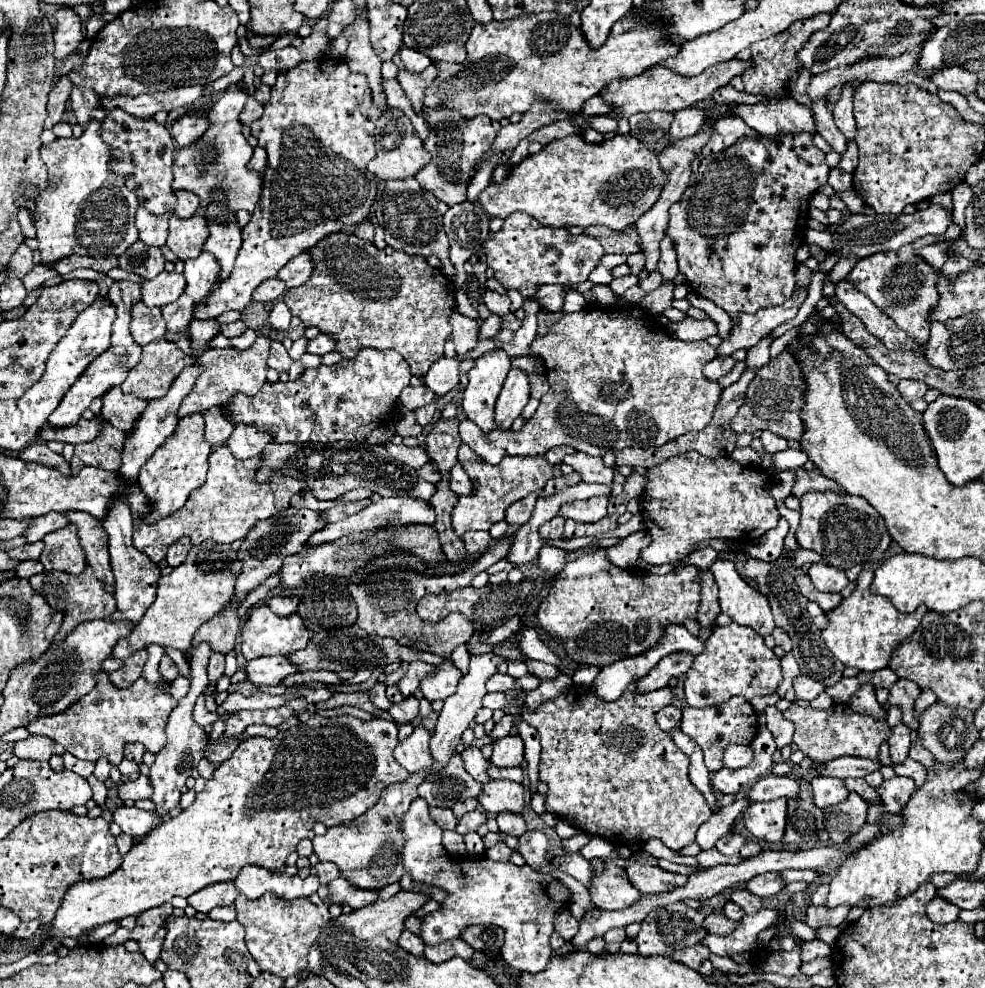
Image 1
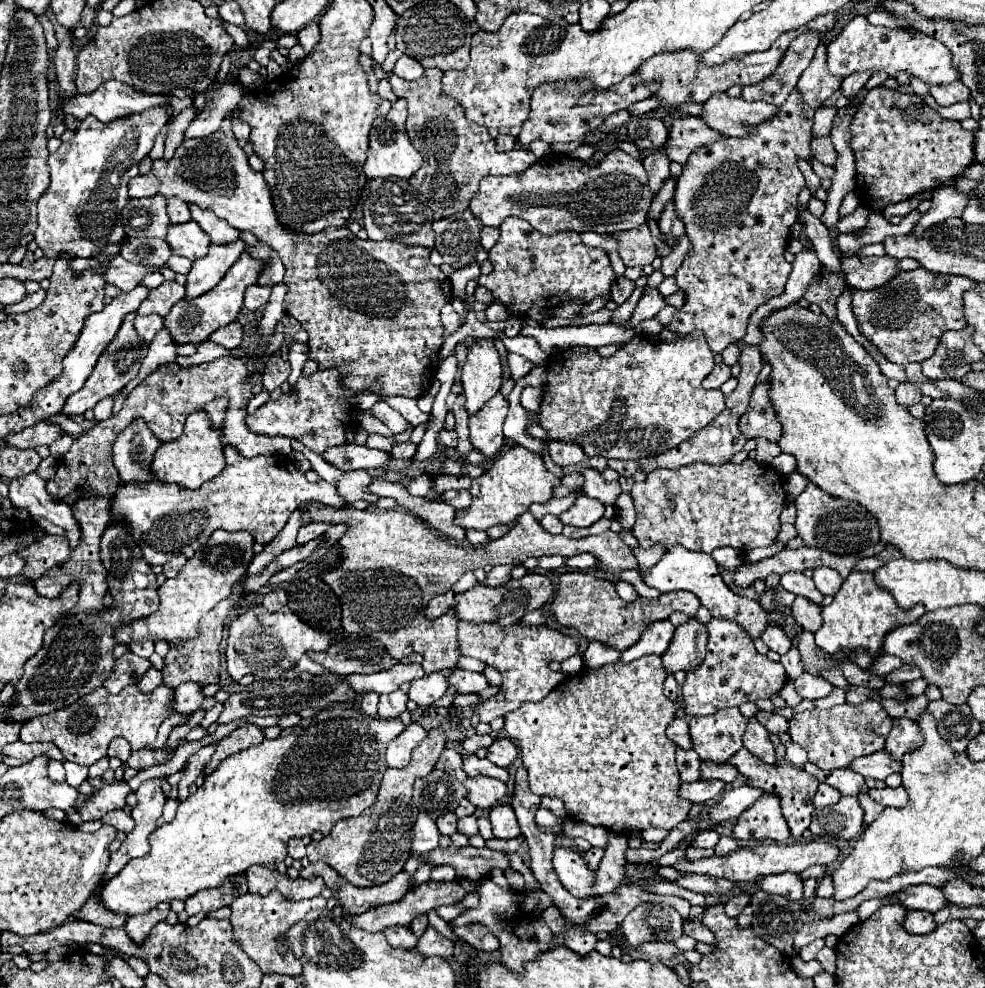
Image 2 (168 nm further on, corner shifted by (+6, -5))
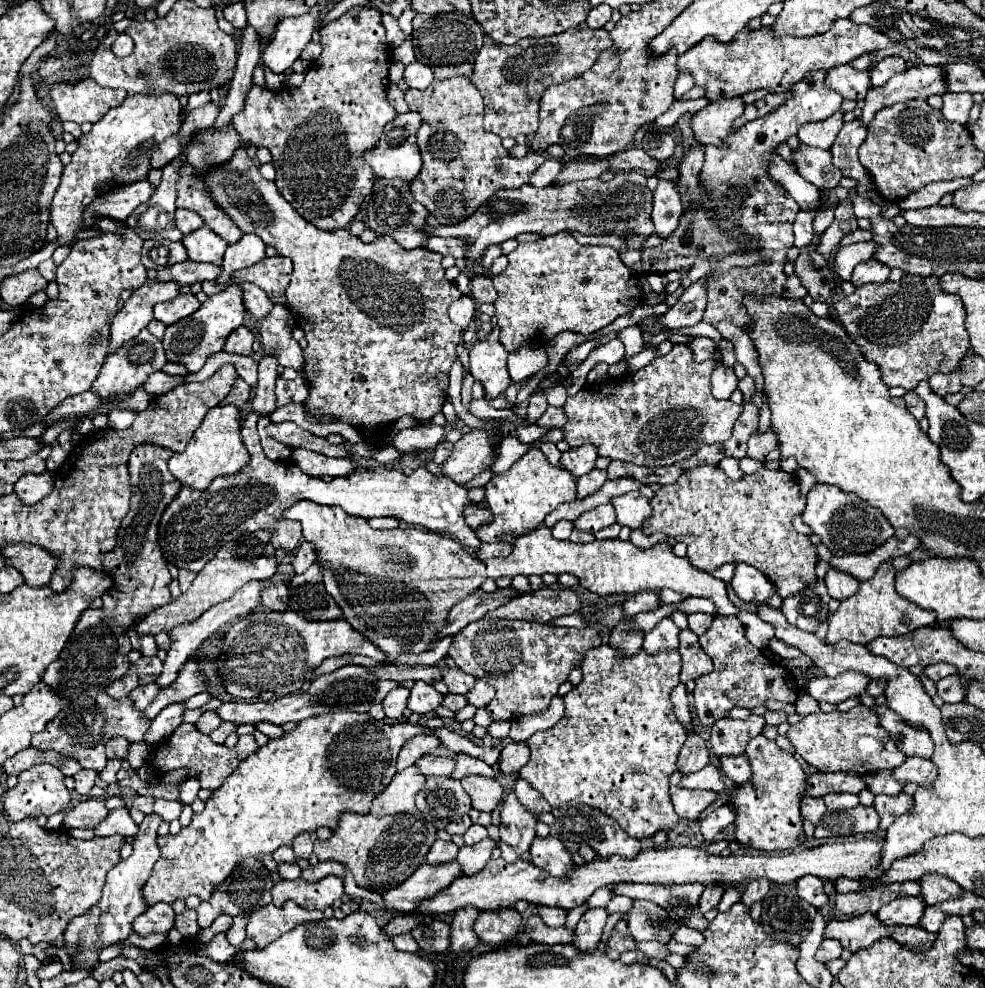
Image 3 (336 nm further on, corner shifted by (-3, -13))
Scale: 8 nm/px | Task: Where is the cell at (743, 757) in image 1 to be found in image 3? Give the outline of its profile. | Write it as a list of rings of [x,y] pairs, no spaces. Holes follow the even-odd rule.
[[[708,764],[708,766],[704,766],[702,770],[684,776],[680,784],[682,784],[684,788],[702,788],[702,790],[722,792],[722,790],[724,790],[724,776],[722,776],[722,772],[720,772],[716,766]]]

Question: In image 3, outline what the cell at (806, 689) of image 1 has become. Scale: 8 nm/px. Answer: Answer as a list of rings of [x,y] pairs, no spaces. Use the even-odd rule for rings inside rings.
[[[846,672],[836,678],[812,678],[808,682],[808,694],[818,702],[840,704],[852,696],[860,696],[868,686],[868,676],[858,672]]]

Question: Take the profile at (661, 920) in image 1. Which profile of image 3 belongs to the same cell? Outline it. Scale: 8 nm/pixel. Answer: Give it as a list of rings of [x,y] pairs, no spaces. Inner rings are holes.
[[[636,900],[632,910],[626,916],[628,930],[636,942],[648,942],[658,940],[662,944],[668,944],[676,932],[676,928],[682,926],[680,920],[670,918],[668,910],[660,908],[658,904],[652,904],[648,900]]]

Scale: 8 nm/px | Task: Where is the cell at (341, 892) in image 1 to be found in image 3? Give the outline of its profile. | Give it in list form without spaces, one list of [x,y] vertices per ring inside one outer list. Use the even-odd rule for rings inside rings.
[[[456,862],[448,864],[420,864],[416,872],[400,886],[382,894],[384,904],[396,912],[412,912],[424,898],[434,896],[452,884],[454,878],[460,876],[460,866]]]

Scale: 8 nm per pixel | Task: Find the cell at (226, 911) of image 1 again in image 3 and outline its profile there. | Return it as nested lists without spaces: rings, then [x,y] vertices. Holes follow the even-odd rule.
[[[236,916],[234,922],[232,922],[232,926],[230,926],[228,932],[226,932],[228,942],[230,942],[232,946],[236,946],[236,948],[238,948],[238,946],[244,942],[244,938],[246,938],[244,926],[246,926],[246,916]]]

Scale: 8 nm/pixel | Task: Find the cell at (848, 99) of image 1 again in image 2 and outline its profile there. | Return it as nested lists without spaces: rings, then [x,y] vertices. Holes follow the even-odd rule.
[[[855,72],[851,76],[847,76],[841,84],[841,92],[845,98],[853,98],[865,84],[867,80],[873,76],[873,72]]]

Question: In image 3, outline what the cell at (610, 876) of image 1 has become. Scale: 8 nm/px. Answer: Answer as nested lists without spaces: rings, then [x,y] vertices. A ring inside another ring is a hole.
[[[554,836],[534,838],[530,846],[530,856],[532,856],[532,864],[544,868],[544,872],[552,876],[568,876],[568,870],[576,866],[572,862],[570,852]]]

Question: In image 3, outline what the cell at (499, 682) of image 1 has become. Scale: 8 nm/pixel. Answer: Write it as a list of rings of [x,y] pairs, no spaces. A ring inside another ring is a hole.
[[[446,668],[446,670],[442,670],[442,682],[448,686],[448,690],[450,690],[452,694],[462,694],[462,696],[466,696],[466,694],[474,688],[476,678],[470,676],[470,674],[466,674],[466,672],[462,672],[462,670]]]

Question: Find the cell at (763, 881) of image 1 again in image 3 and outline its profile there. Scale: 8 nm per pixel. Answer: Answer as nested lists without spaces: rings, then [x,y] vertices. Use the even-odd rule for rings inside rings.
[[[802,876],[802,878],[796,882],[798,896],[800,896],[802,900],[806,900],[808,904],[816,906],[816,908],[820,908],[820,906],[824,906],[824,904],[828,902],[828,896],[824,894],[822,886],[824,886],[824,882],[822,882],[820,878],[816,878],[816,876]]]

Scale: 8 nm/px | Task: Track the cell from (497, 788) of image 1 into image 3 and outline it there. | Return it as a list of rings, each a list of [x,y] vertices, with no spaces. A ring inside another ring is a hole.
[[[466,776],[462,780],[462,788],[472,798],[472,808],[480,812],[492,812],[496,810],[504,800],[504,788],[494,778],[484,776]]]

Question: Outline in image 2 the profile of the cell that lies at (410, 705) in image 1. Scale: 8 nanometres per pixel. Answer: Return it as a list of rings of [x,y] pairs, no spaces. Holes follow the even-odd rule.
[[[403,690],[383,694],[379,700],[379,716],[381,718],[399,718],[399,714],[405,710],[405,704],[407,704],[407,694]]]

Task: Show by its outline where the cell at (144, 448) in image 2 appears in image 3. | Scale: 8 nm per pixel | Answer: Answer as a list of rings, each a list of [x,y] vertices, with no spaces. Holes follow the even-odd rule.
[[[140,444],[132,450],[128,460],[130,472],[130,486],[132,486],[132,500],[130,512],[122,520],[118,540],[114,550],[104,558],[102,570],[114,580],[110,592],[102,594],[104,606],[102,610],[84,610],[68,644],[60,652],[60,656],[46,668],[42,682],[60,698],[74,702],[78,698],[92,698],[98,696],[128,672],[128,652],[130,640],[128,632],[134,626],[136,618],[148,616],[148,612],[166,606],[170,598],[170,572],[168,562],[164,560],[160,546],[158,546],[158,522],[172,500],[178,494],[180,482],[168,472],[168,458],[172,450],[156,448],[156,444]]]

